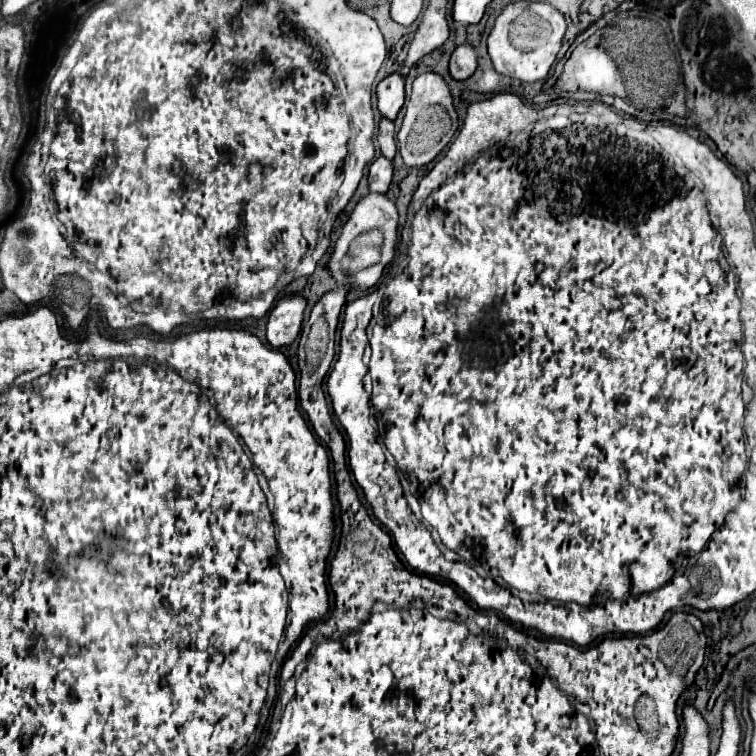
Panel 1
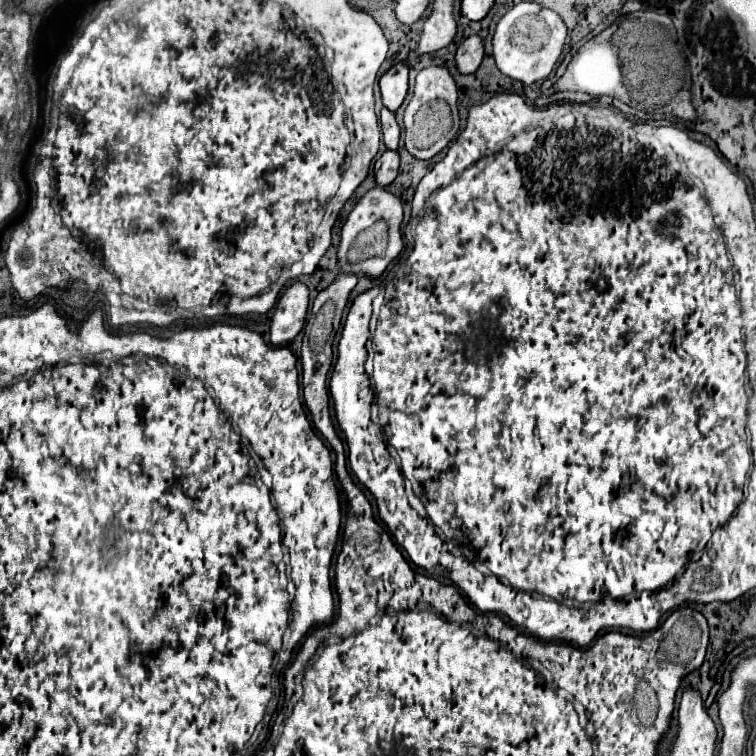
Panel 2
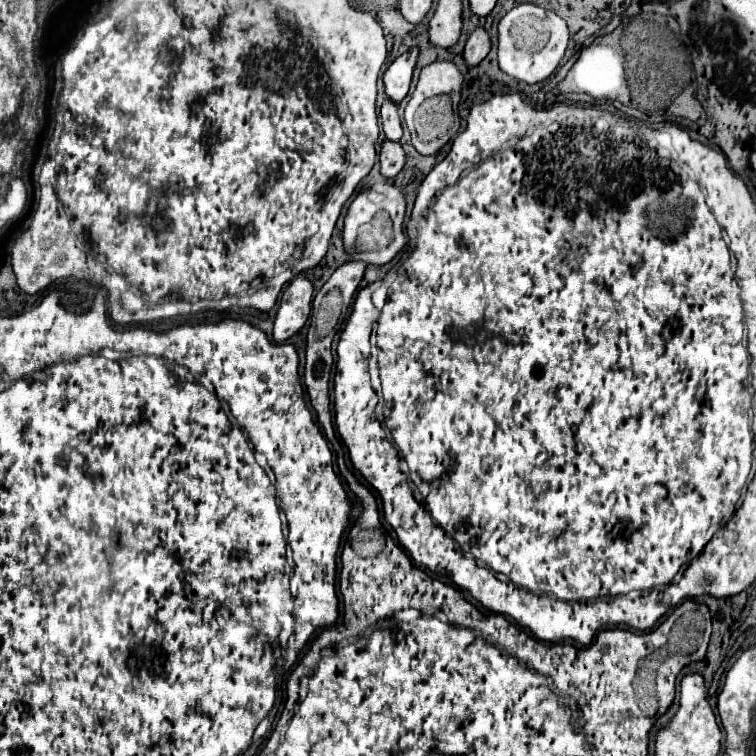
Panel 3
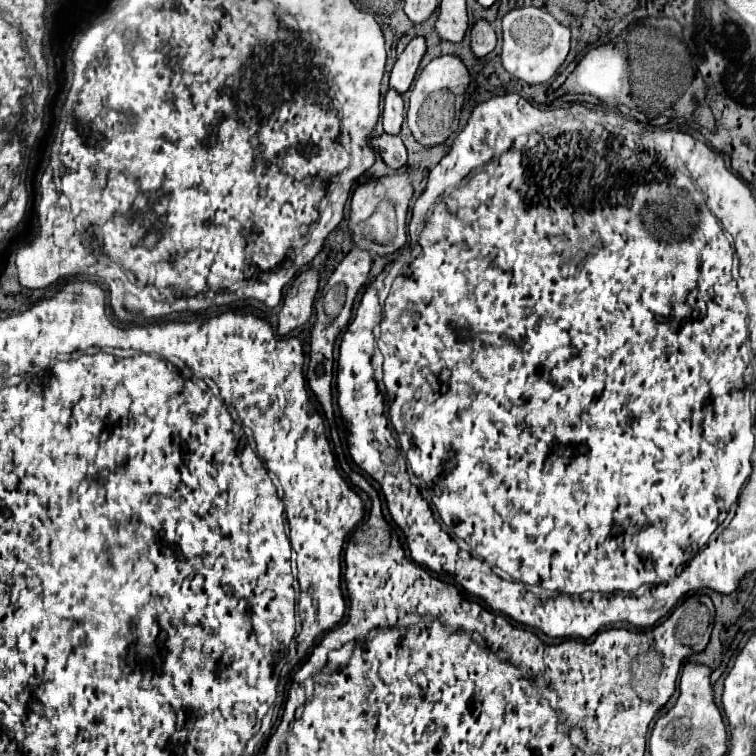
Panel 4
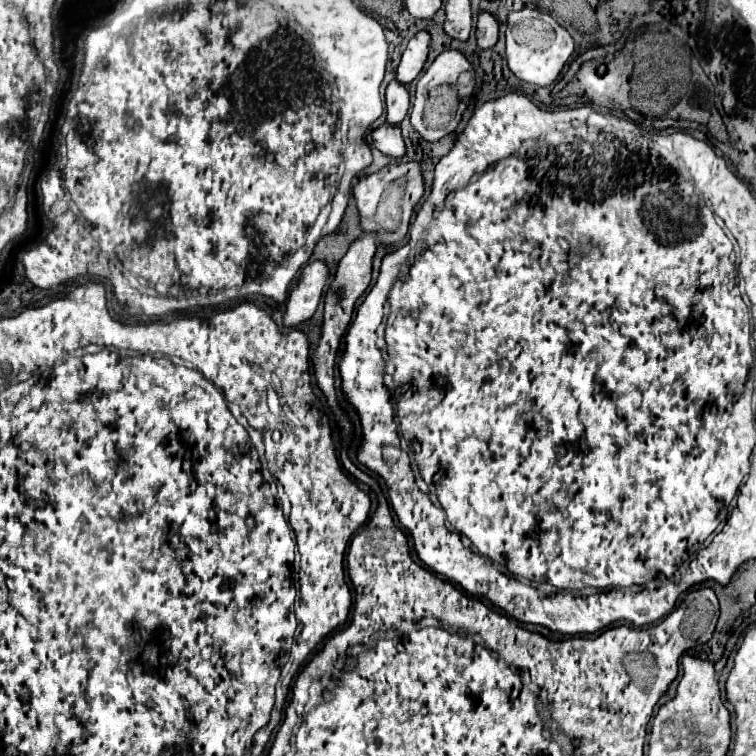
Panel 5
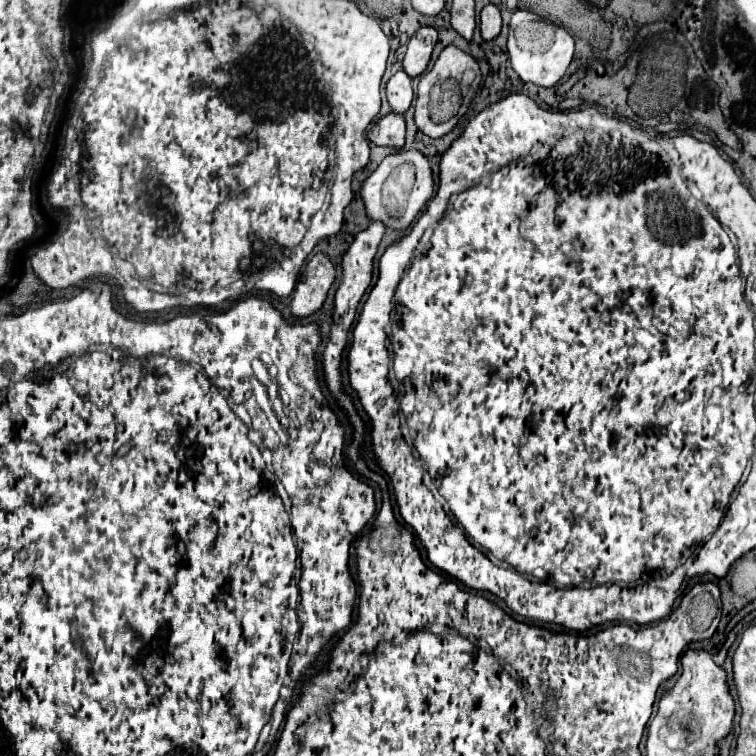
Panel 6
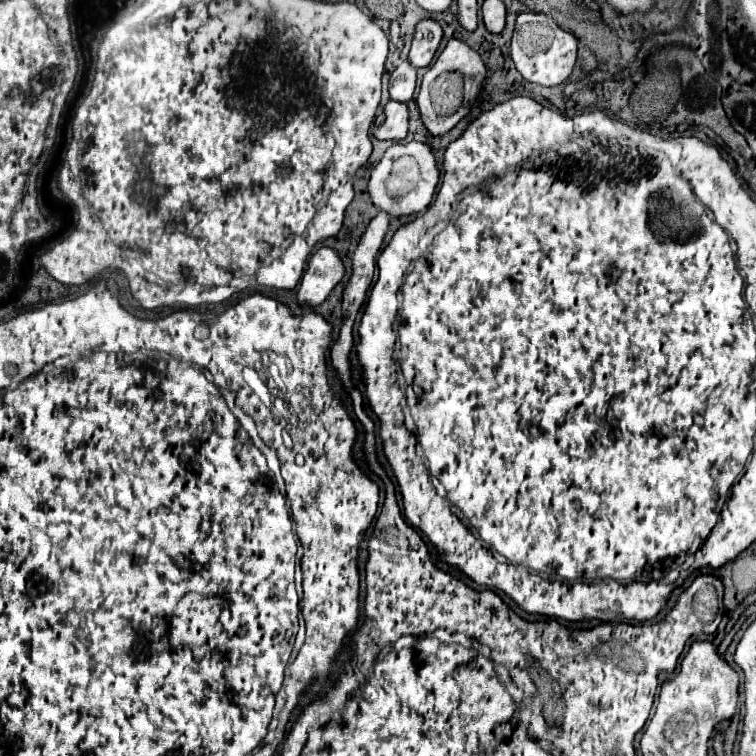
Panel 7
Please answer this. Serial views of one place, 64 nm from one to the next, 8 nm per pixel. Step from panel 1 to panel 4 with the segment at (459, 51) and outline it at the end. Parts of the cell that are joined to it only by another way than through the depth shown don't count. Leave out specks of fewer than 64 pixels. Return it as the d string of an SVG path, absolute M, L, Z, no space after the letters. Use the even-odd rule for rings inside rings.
M478 20L474 26L472 26L472 32L470 32L470 50L474 54L474 58L484 58L486 54L490 54L496 46L496 32L494 28L486 22L486 20Z

